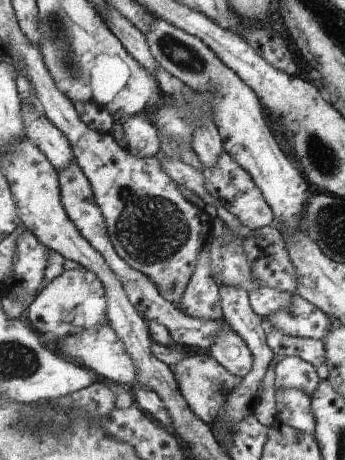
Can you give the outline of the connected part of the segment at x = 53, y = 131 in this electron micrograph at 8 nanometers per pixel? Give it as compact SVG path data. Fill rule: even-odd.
M25 99L22 102L26 124L24 132L27 133L28 140L48 157L57 172L66 170L72 162L77 162L74 150L62 131L53 126L46 116L36 112L30 104L25 104Z

